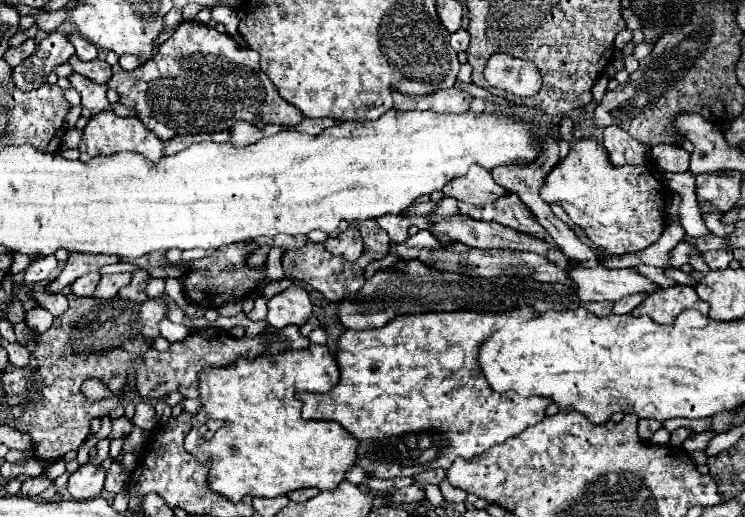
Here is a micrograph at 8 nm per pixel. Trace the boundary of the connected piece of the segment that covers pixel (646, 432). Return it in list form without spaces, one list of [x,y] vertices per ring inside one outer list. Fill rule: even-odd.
[[[640,420],[640,422],[638,422],[638,434],[640,434],[642,440],[650,440],[650,436],[652,436],[658,428],[662,428],[660,422],[652,422],[652,420]]]

